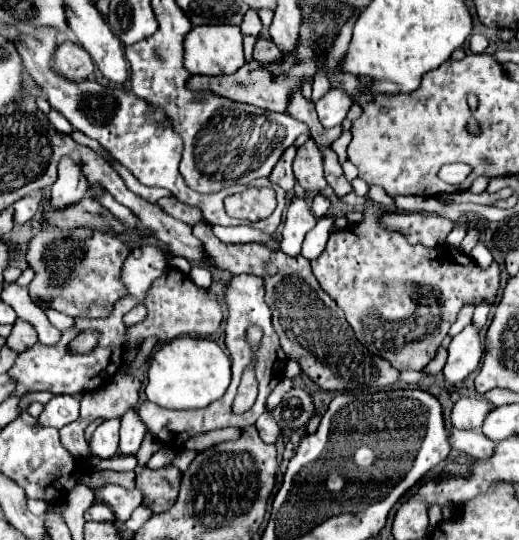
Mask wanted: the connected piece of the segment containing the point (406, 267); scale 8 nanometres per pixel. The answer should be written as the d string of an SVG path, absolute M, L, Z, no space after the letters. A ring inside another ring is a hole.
M375 204L365 206L363 220L359 224L353 224L351 228L345 226L341 230L335 230L329 236L325 252L317 260L313 260L311 266L321 288L343 308L345 318L355 330L357 340L367 346L367 350L389 360L401 372L423 370L423 366L427 366L435 356L437 346L447 336L461 308L469 304L479 306L481 302L495 302L501 268L497 262L493 262L489 268L479 268L467 254L457 248L441 246L439 250L435 250L409 244L401 232L383 226L381 218L385 214L391 214L391 210Z

